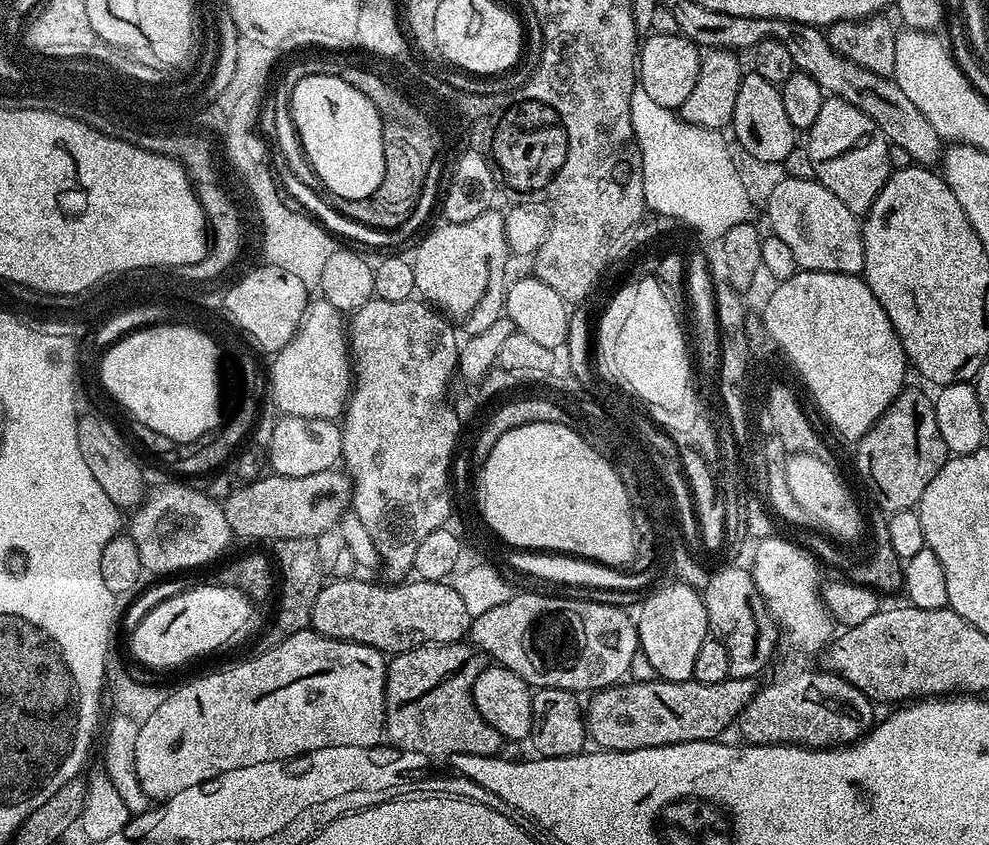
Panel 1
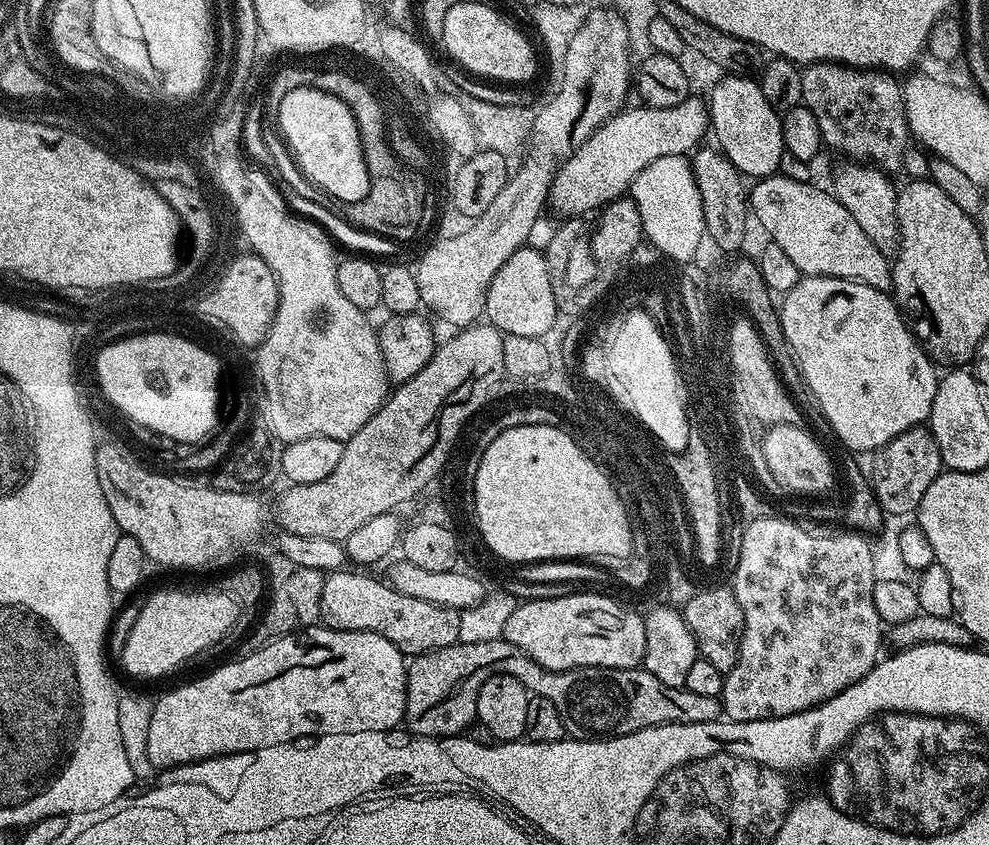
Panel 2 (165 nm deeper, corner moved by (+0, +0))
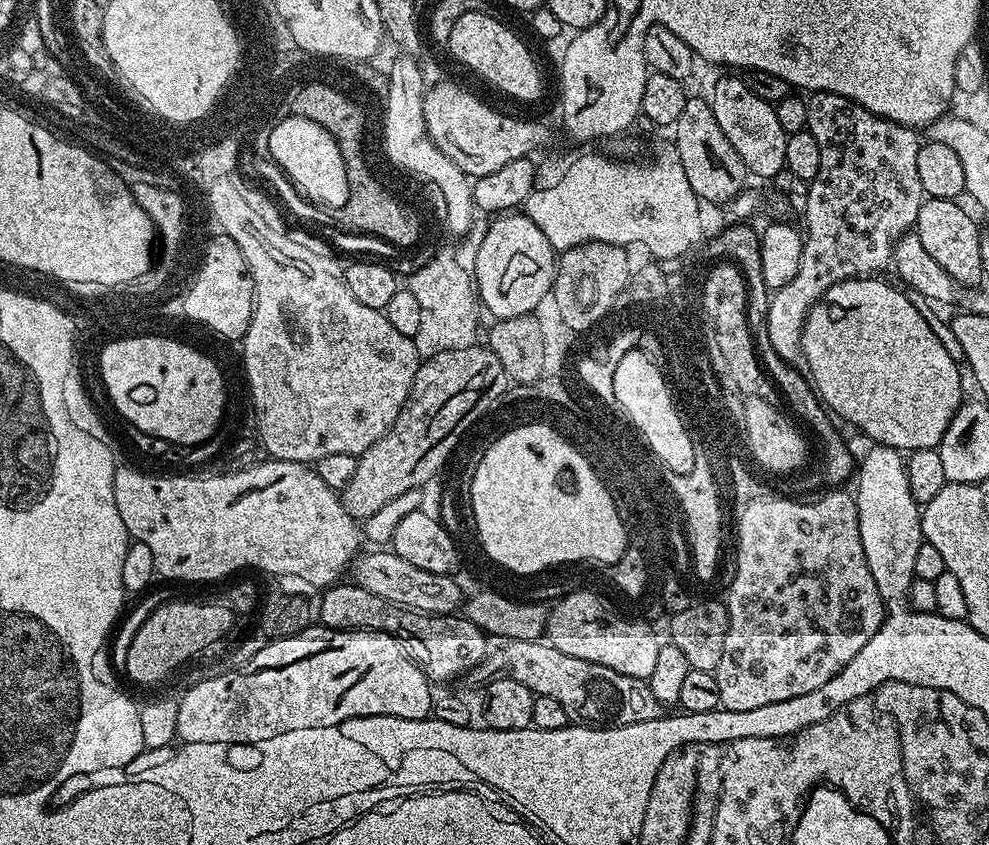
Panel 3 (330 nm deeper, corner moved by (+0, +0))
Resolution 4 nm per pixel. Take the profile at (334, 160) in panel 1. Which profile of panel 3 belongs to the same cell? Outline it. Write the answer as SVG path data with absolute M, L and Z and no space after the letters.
M295 116L286 118L274 126L274 134L270 134L270 150L288 172L292 172L292 180L300 180L300 185L320 202L326 202L337 209L346 206L348 183L346 182L346 166L342 162L342 150L338 150L338 142L318 122L310 122L310 118Z

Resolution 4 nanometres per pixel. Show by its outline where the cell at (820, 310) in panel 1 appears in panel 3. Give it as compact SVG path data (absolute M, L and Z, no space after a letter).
M884 278L839 280L808 311L800 339L802 360L808 363L807 375L821 401L841 421L844 419L858 431L865 432L873 445L884 444L905 453L917 452L920 448L937 449L965 399L959 382L959 363L950 358L947 343L940 341L941 333L922 318L907 293L895 283L887 284L880 279Z

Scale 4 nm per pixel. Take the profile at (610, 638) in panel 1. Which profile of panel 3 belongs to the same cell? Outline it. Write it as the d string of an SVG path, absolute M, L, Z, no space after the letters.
M569 591L551 605L546 640L554 646L554 650L562 650L562 654L571 654L586 662L598 662L598 666L610 666L610 670L618 670L618 674L630 674L630 678L647 680L650 674L654 674L662 643L661 637L655 634L652 628L646 630L635 624L624 624L616 617L609 616L601 607L595 591Z

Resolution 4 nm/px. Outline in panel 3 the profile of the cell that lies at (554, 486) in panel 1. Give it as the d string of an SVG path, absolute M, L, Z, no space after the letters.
M537 422L534 424L518 425L517 428L510 429L504 435L498 437L486 450L485 456L478 462L477 469L474 470L471 496L476 500L478 528L483 533L483 540L486 545L486 554L488 555L489 561L494 562L500 559L502 564L540 566L544 570L548 570L550 569L552 560L556 564L576 564L579 560L600 562L604 558L616 558L617 560L622 558L625 543L622 540L622 533L620 532L620 520L614 518L611 513L612 504L610 503L610 494L606 490L606 486L601 480L599 473L592 469L588 465L588 462L580 460L582 454L572 452L569 444L570 441L566 436L553 427L551 423Z

